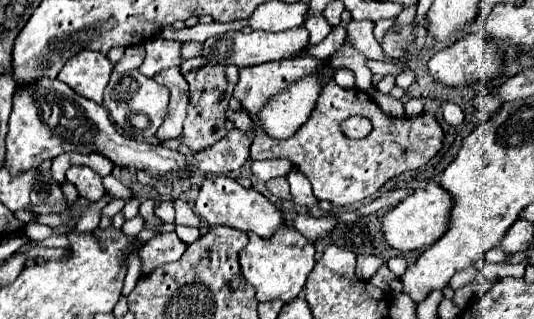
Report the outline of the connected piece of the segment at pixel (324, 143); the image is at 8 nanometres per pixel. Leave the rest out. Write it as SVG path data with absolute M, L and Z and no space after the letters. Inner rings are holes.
M330 77L324 83L324 91L320 91L320 99L316 101L308 121L300 131L296 131L296 135L292 135L292 139L272 139L270 135L264 135L264 131L256 129L250 159L284 157L308 177L314 195L320 201L326 199L336 207L346 207L374 197L388 179L426 165L440 151L442 139L444 133L432 115L422 113L414 119L388 117L366 91L344 89L334 81L334 77ZM352 115L370 119L370 137L352 139L342 133L342 121Z

